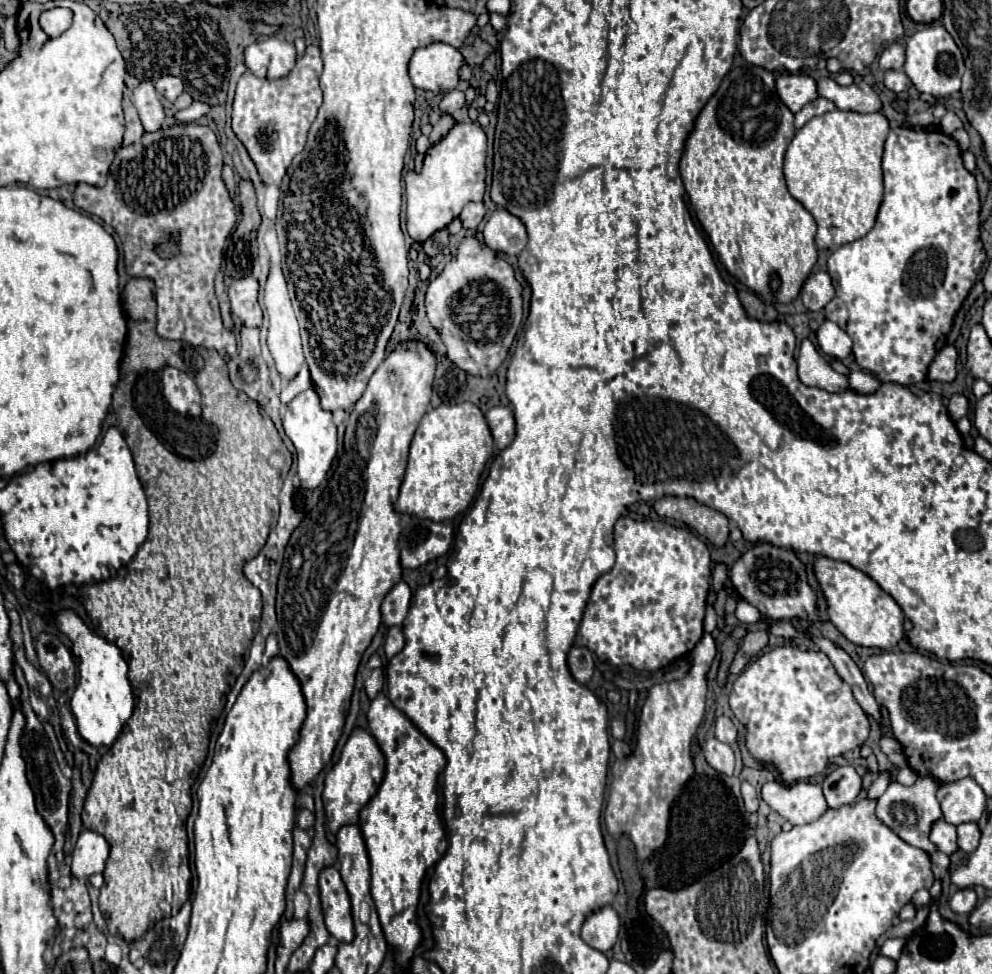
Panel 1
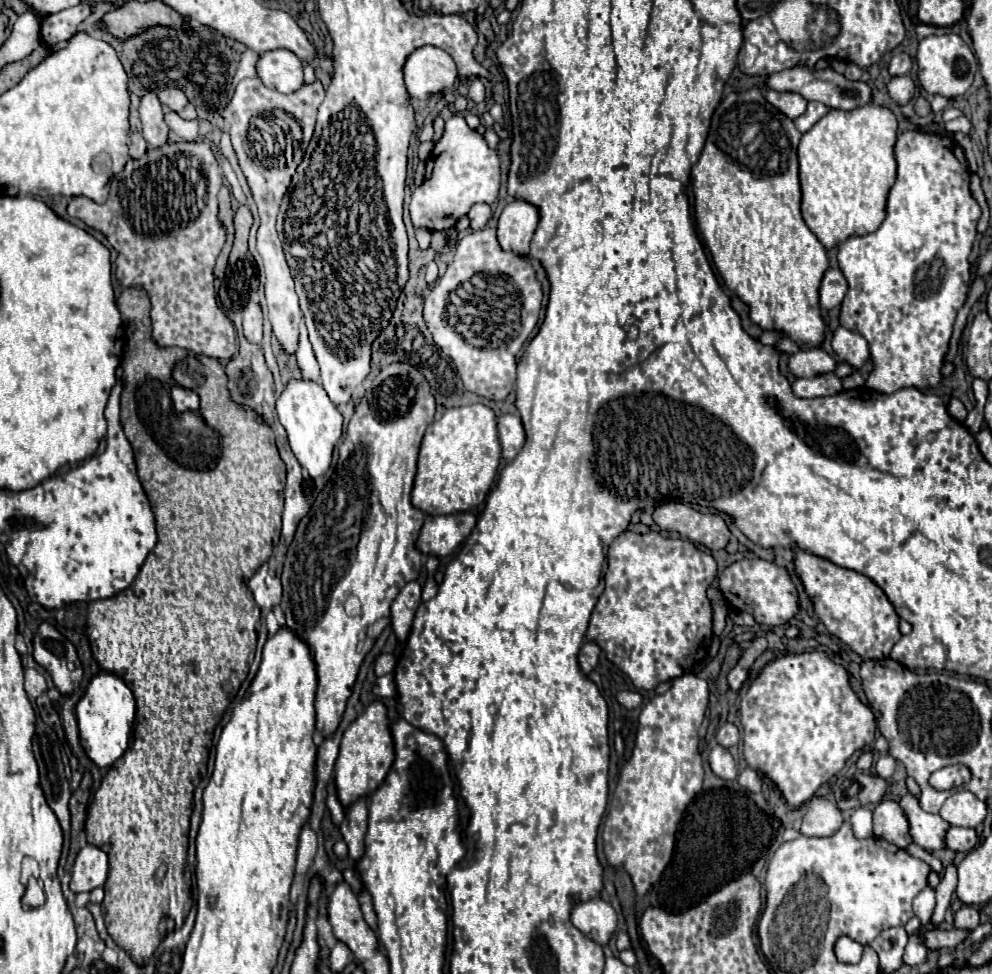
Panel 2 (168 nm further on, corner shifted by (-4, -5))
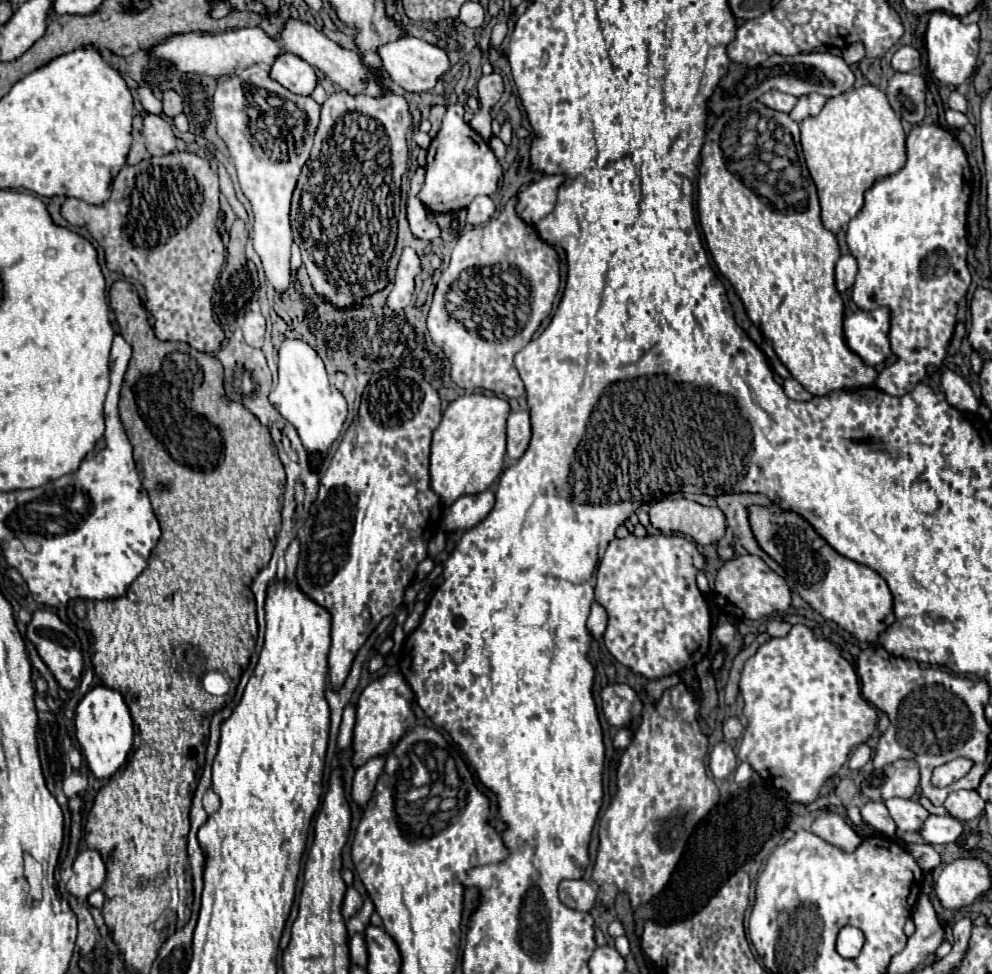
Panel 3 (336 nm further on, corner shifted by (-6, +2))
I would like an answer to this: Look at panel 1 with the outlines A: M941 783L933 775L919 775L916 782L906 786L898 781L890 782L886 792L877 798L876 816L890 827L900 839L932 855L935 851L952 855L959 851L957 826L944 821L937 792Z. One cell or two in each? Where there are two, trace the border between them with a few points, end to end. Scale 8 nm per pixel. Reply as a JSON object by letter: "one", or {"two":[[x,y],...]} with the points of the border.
{"A":{"two":[[943,818],[939,818],[932,825],[928,835],[931,843],[937,849]]}}

